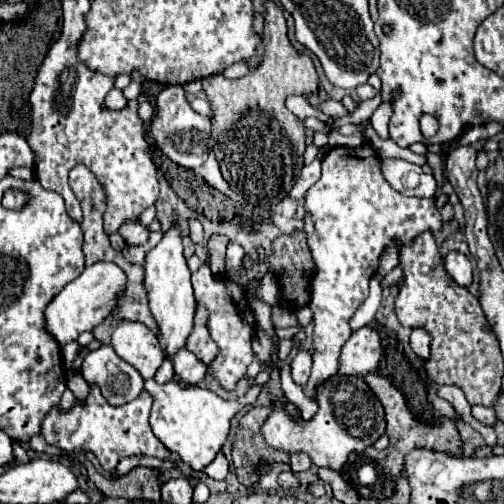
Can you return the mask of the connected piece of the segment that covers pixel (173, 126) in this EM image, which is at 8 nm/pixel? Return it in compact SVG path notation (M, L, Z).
M167 85L163 87L155 97L155 115L151 119L151 135L157 143L157 147L175 163L197 169L203 165L209 157L209 151L213 149L213 137L211 137L211 121L209 117L197 115L189 101L185 99L185 91L181 85Z

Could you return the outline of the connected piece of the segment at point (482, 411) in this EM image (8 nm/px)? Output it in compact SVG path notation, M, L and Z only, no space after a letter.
M471 405L471 413L475 419L479 419L485 425L493 425L497 421L495 411L491 407L481 407L481 405Z

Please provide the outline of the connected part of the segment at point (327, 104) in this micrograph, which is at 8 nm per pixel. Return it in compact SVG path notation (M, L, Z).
M325 99L325 101L321 101L321 103L319 103L319 109L321 109L325 115L331 115L331 117L343 117L343 115L349 113L349 111L347 111L339 101L335 101L335 99Z

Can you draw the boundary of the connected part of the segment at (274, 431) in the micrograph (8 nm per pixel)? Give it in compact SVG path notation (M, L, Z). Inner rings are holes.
M267 361L263 363L265 369L271 369L271 377L267 381L267 387L269 387L269 401L273 405L269 417L265 419L263 427L261 427L261 435L263 439L283 451L283 453L307 453L311 457L311 461L317 465L317 467L329 467L329 469L335 469L335 471L341 471L341 467L351 459L351 455L357 455L361 453L365 447L373 445L383 433L385 433L385 413L383 413L383 405L381 401L377 399L377 395L369 389L369 385L359 377L359 375L347 375L347 377L341 377L341 379L335 379L335 381L329 381L327 385L325 383L319 383L317 387L317 395L315 395L315 403L317 403L317 413L311 421L299 417L295 419L295 415L291 415L289 411L285 411L285 395L283 395L283 389L281 389L281 377L279 377L279 367L273 363L273 361Z

